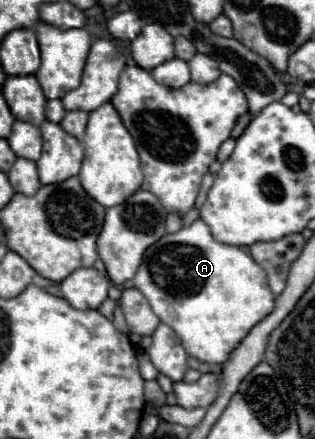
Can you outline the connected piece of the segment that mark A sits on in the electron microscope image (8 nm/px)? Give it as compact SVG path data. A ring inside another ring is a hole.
M196 219L192 225L164 235L150 245L140 269L136 271L134 287L142 291L160 321L178 333L186 353L208 365L226 363L230 353L240 345L250 329L274 311L274 293L266 281L264 269L250 257L246 249L216 241L202 219Z

